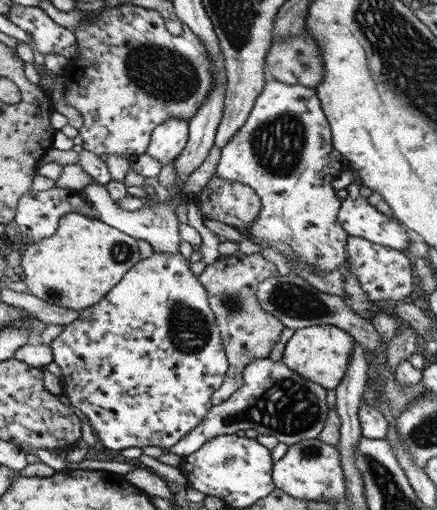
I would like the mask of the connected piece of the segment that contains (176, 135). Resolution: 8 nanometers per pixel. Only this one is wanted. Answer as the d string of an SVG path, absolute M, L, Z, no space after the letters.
M170 117L153 128L145 153L164 166L180 154L185 147L187 134L188 121Z

